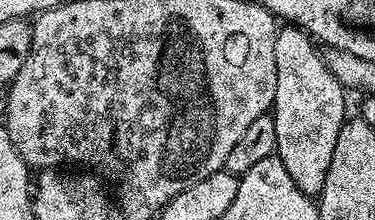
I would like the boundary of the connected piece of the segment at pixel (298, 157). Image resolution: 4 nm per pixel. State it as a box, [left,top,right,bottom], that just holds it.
[271,25,347,196]

